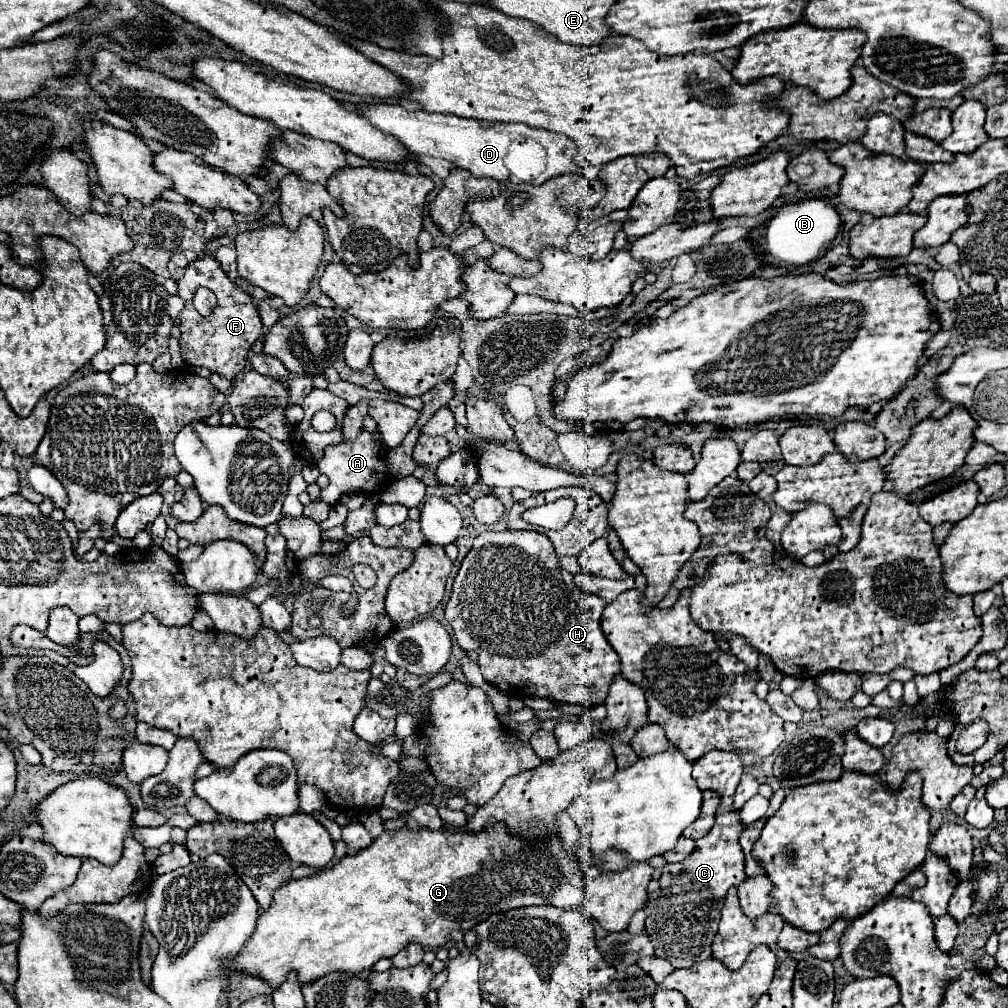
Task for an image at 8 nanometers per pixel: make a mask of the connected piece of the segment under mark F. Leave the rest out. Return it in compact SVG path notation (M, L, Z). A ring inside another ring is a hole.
M208 253L184 269L182 279L178 281L178 295L186 301L186 307L182 309L178 317L180 325L184 327L180 329L182 331L180 335L182 359L188 365L200 365L200 367L210 369L212 373L234 379L246 365L248 349L258 337L262 337L262 321L258 315L258 307L254 303L254 297L242 291L236 283L232 283L230 277L220 267L220 263ZM198 287L206 287L218 297L218 305L208 317L202 317L192 307L192 297Z

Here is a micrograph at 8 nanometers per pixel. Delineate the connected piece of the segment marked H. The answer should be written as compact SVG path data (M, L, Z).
M506 529L506 531L484 531L474 539L474 545L468 551L468 555L464 557L464 561L458 569L458 575L454 579L452 595L450 595L450 601L446 605L446 619L454 629L456 643L464 651L478 651L480 653L478 667L480 667L484 679L490 681L494 687L498 687L502 693L516 697L516 691L518 691L520 697L530 695L530 697L544 697L544 699L550 699L550 701L556 701L556 703L580 703L586 709L590 709L590 707L604 703L614 675L620 673L620 657L610 647L610 643L606 641L606 637L600 629L600 617L602 617L604 607L606 607L606 603L602 599L598 599L598 595L582 593L582 591L578 591L578 587L574 587L572 575L558 565L558 557L556 557L554 547L552 547L552 543L546 535L536 533L536 531L510 531L510 529Z

